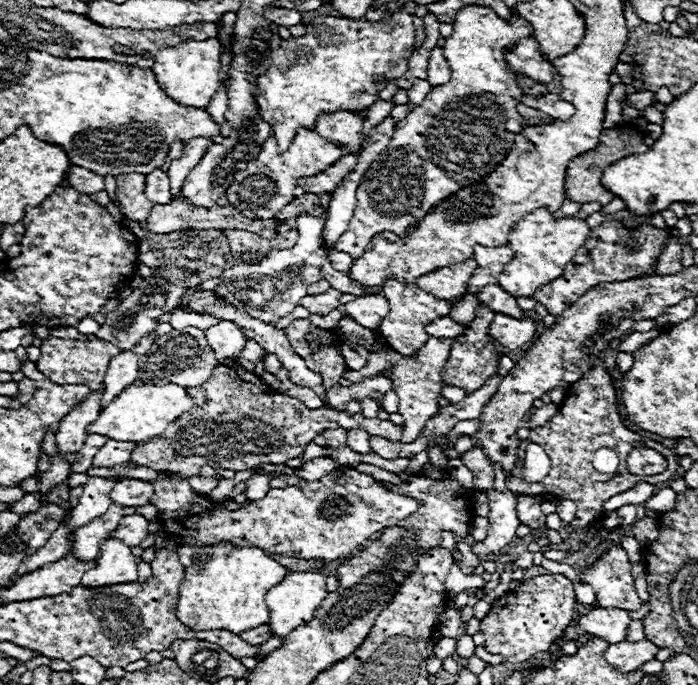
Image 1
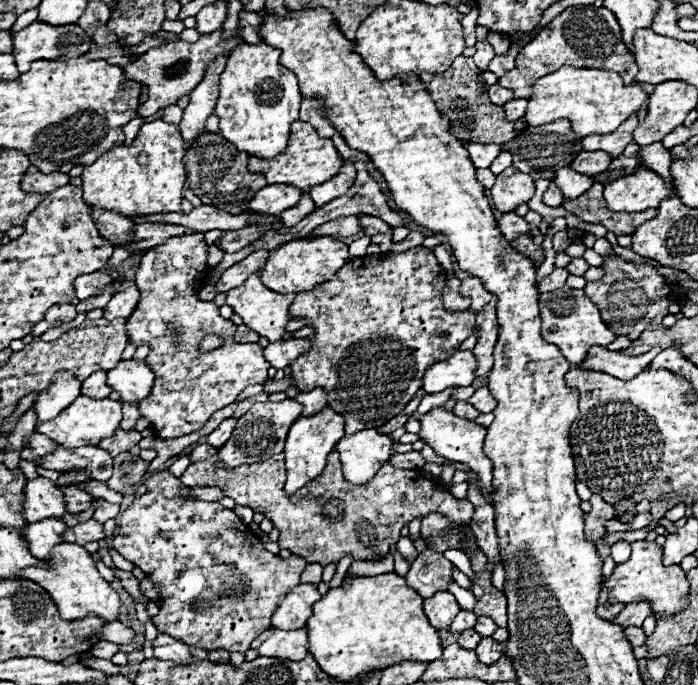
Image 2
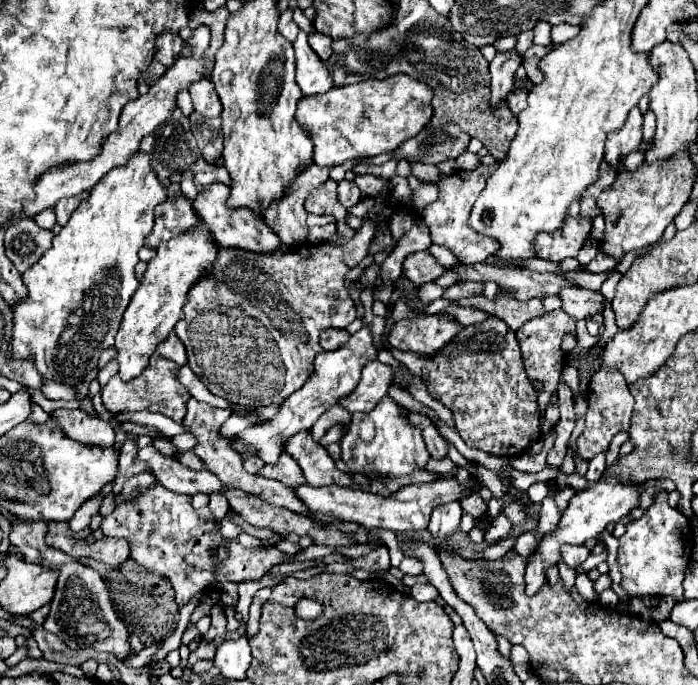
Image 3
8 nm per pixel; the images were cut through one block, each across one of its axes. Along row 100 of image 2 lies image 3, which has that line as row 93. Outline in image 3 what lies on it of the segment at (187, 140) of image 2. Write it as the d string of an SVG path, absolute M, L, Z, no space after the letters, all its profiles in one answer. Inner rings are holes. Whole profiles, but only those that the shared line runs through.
M198 80L188 86L188 92L192 96L194 110L202 116L220 116L222 106L218 104L218 94L214 92L214 84L210 80Z

